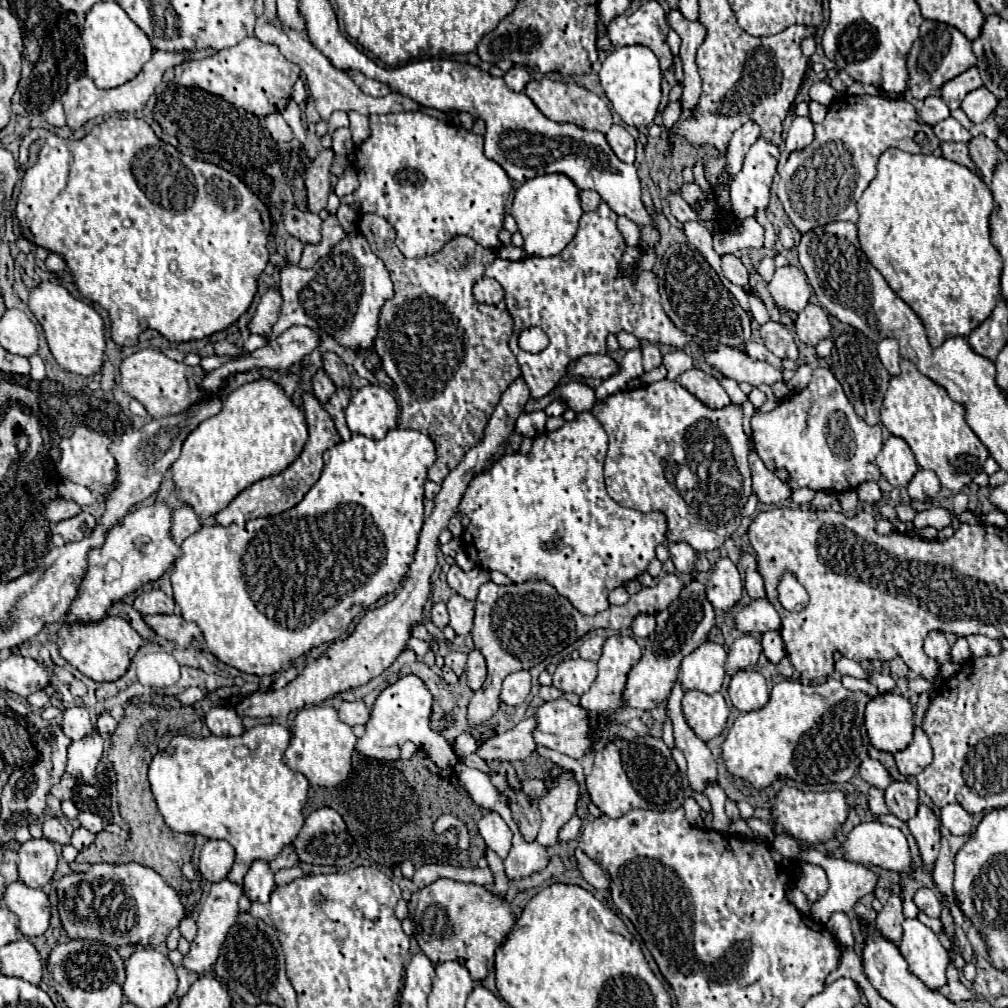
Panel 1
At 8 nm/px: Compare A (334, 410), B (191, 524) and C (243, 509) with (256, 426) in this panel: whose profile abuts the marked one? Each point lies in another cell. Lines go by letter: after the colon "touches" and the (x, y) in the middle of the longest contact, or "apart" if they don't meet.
A: apart
B: touches (194, 512)
C: touches (274, 474)

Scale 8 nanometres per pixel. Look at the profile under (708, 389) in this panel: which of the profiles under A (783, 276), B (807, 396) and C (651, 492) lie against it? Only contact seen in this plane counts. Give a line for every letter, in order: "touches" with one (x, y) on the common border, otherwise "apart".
A: apart
B: apart
C: touches (698, 398)

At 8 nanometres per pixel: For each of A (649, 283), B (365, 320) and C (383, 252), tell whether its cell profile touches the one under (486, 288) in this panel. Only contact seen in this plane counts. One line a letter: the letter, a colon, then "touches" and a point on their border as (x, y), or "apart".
A: touches (497, 282)
B: apart
C: touches (475, 298)

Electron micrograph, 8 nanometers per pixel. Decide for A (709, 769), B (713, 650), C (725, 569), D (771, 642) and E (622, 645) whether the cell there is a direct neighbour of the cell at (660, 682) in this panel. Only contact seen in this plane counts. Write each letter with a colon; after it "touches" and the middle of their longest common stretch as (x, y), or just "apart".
A: touches (670, 690)
B: touches (687, 655)
C: touches (707, 598)
D: apart
E: touches (625, 679)

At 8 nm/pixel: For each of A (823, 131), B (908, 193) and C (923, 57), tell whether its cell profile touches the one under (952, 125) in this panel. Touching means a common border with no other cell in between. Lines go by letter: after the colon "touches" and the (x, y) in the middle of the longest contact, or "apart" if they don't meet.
A: touches (936, 134)
B: apart
C: apart

